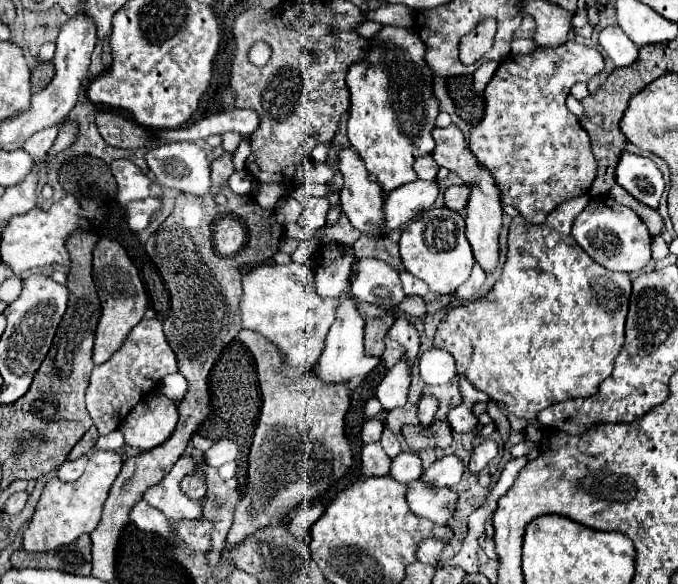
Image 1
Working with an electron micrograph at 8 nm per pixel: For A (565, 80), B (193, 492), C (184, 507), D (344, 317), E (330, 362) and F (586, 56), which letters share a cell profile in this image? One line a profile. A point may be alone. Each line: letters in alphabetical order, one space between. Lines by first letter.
A F
B
C
D E

